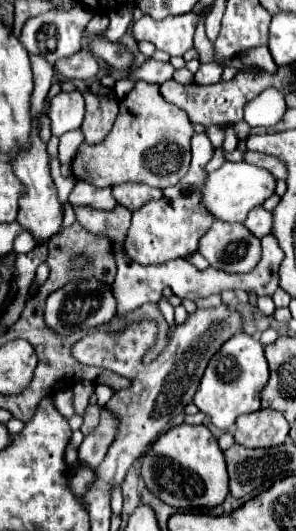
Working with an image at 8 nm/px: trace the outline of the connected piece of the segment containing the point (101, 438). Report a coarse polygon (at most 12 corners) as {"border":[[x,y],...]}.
{"border":[[104,407],[98,429],[84,437],[78,461],[98,467],[116,435],[116,417]]}

